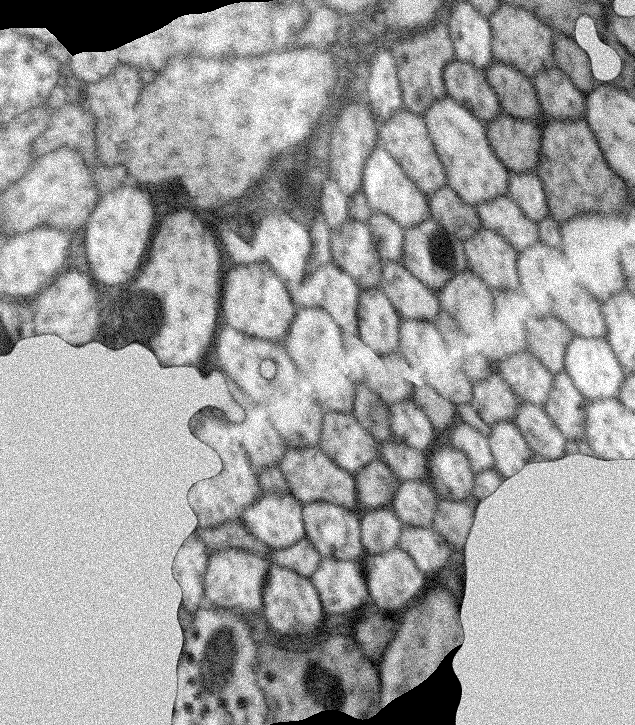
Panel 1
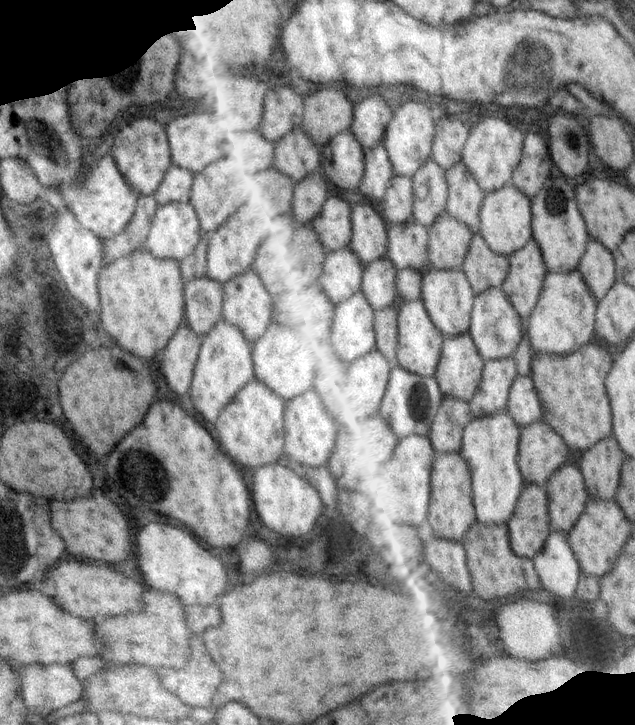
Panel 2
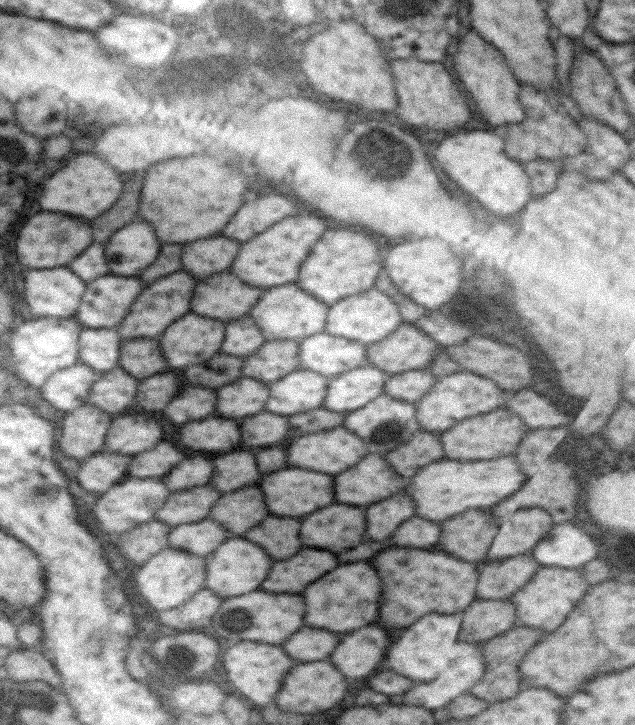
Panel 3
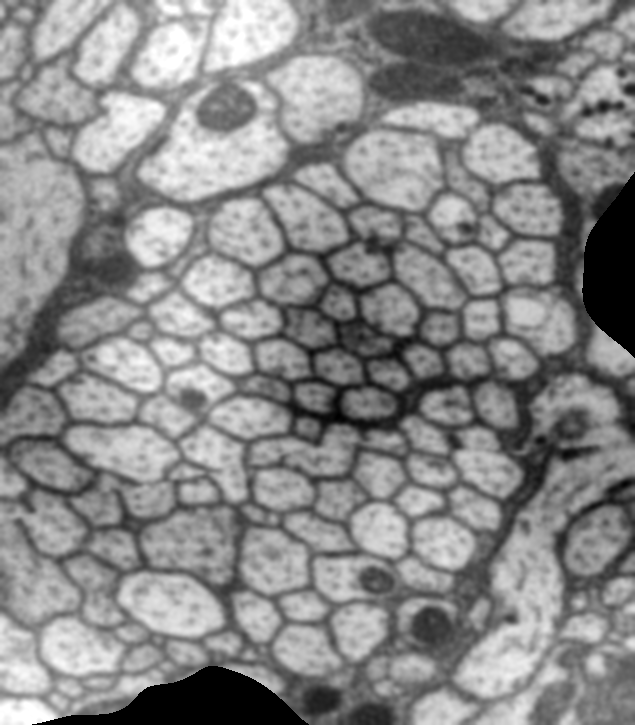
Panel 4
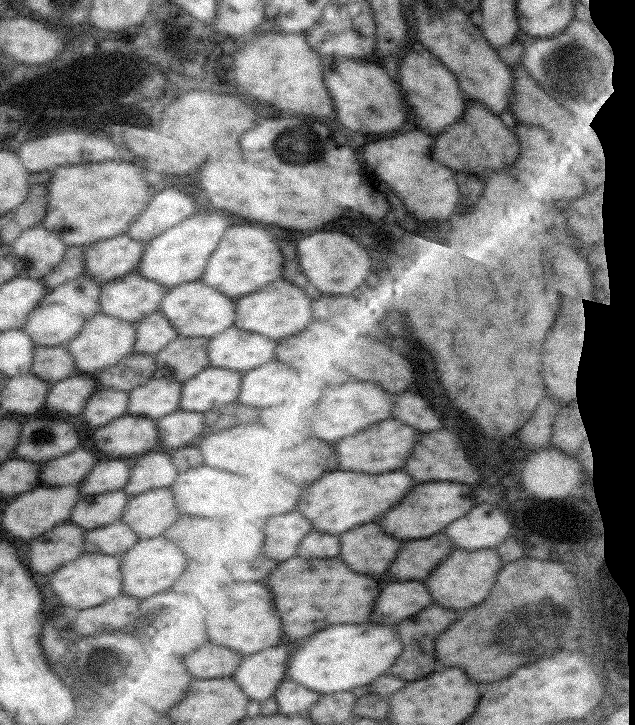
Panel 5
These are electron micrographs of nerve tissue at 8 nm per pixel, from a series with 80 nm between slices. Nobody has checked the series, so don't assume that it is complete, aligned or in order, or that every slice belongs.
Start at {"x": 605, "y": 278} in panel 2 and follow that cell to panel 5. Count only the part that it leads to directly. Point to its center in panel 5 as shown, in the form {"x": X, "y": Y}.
{"x": 217, "y": 662}

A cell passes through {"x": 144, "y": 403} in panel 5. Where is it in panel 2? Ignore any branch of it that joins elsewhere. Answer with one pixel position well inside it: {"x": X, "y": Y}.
{"x": 342, "y": 278}

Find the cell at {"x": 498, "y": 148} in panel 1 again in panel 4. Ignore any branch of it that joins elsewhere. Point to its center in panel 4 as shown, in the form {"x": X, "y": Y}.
{"x": 146, "y": 495}

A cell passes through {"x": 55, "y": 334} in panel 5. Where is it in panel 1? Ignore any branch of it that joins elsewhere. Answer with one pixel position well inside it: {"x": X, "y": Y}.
{"x": 312, "y": 476}

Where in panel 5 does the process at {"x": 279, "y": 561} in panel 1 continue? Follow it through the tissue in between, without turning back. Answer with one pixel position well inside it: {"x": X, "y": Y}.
{"x": 0, "y": 267}

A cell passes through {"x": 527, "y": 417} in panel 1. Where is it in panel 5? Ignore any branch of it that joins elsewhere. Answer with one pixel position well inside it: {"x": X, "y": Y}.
{"x": 91, "y": 513}

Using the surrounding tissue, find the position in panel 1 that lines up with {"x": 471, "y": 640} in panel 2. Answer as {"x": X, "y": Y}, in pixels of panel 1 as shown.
{"x": 362, "y": 25}

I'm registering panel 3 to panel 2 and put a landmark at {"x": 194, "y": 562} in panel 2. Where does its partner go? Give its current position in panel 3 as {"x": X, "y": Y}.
{"x": 485, "y": 178}

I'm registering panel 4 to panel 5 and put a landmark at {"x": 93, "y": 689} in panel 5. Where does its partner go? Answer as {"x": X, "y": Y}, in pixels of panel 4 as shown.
{"x": 448, "y": 652}

